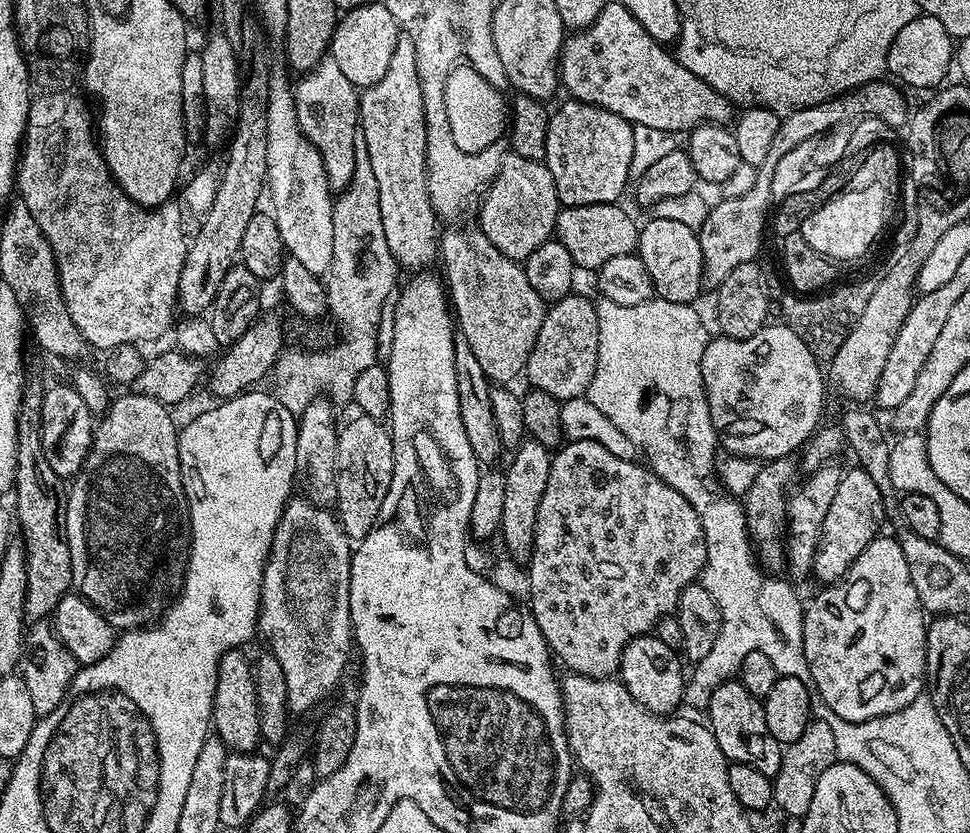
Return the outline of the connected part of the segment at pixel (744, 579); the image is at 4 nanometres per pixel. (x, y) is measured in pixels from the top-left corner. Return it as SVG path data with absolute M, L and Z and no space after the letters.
M600 298L595 301L595 306L598 314L598 364L594 370L594 378L588 387L586 398L590 402L594 402L594 406L598 406L598 410L602 410L602 414L606 414L606 418L610 418L610 422L614 422L614 426L618 426L618 430L622 430L622 434L626 434L626 438L630 438L630 442L634 442L634 446L642 453L642 456L645 456L643 459L646 461L647 467L651 468L658 478L662 478L662 482L666 482L666 486L678 490L678 494L682 494L682 498L686 498L686 502L690 502L690 506L694 506L694 510L702 522L702 534L706 538L706 554L708 557L704 563L702 582L706 586L706 590L710 590L710 598L714 598L714 602L718 602L720 633L718 638L714 638L714 646L711 648L710 654L706 654L706 658L702 658L702 662L698 662L691 669L684 686L684 704L687 707L700 708L700 710L707 709L712 690L722 682L733 679L739 673L742 658L746 658L746 654L750 654L750 650L758 650L760 653L766 654L766 658L770 658L770 662L774 662L774 670L778 670L780 676L793 676L801 680L802 683L811 685L812 679L810 678L810 670L806 662L806 650L804 649L805 601L803 599L800 601L799 594L791 588L793 585L787 579L784 579L785 581L767 580L760 573L760 568L756 565L757 553L754 551L753 541L748 535L748 523L746 522L743 503L737 497L731 496L720 485L720 481L716 479L718 433L716 427L712 424L708 395L704 393L704 383L702 382L702 354L706 350L710 339L710 333L708 333L707 326L704 325L703 318L698 313L692 312L696 310L686 310L685 305L666 302L659 298L642 302L642 306L618 306L618 302L610 302Z

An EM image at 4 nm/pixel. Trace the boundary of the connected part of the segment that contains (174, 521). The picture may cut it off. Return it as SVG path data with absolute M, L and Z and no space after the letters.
M135 391L129 395L120 396L117 400L115 397L109 403L106 415L95 425L88 456L81 466L80 472L75 475L67 489L68 505L66 506L66 534L70 546L70 562L72 563L72 578L75 587L78 589L79 595L83 596L96 611L103 614L116 630L135 630L141 626L151 625L157 618L163 617L166 606L171 605L174 597L184 587L184 572L188 569L188 551L192 545L188 499L184 493L180 459L178 458L178 442L180 441L178 424L172 421L172 416L168 413L171 412L169 405Z

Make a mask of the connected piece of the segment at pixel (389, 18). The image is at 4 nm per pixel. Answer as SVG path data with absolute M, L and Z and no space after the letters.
M362 2L357 8L349 8L337 19L336 29L332 35L330 55L342 74L350 78L350 82L358 90L374 86L382 74L386 74L390 66L390 58L394 55L394 46L398 46L398 38L402 34L402 25L386 10L382 2L368 4Z

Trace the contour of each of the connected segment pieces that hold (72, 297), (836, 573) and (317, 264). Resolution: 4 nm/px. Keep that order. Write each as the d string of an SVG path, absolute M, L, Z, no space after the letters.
M32 64L28 70L28 83L30 85L28 130L24 134L20 149L15 187L18 189L19 199L24 200L30 209L30 214L34 214L34 222L38 222L38 226L42 226L42 234L46 234L46 242L50 242L50 250L54 250L58 278L62 286L62 298L66 302L66 310L70 310L70 318L74 318L74 326L78 326L82 338L93 349L107 350L119 344L140 346L143 345L143 340L158 339L168 327L170 327L169 329L173 327L172 315L177 315L178 312L179 275L182 274L183 263L186 262L189 247L189 241L186 236L184 238L184 224L180 221L181 205L169 202L151 210L141 208L120 188L116 179L108 171L108 163L104 161L104 153L100 150L98 136L94 131L94 116L93 113L92 116L88 113L87 102L89 103L89 101L86 99L76 76L56 76L54 70L50 70L50 66Z
M859 466L845 471L838 482L838 491L830 501L830 510L826 510L826 518L822 522L820 541L814 554L811 575L817 576L821 585L827 586L842 579L850 570L850 566L866 550L871 540L876 539L879 526L886 519L884 499L878 490L878 482L866 474Z
M273 71L269 78L269 102L266 105L266 192L268 196L272 195L271 213L276 220L278 234L282 234L285 253L298 258L298 262L302 262L310 274L324 278L330 270L330 262L334 262L334 189L328 185L322 154L318 154L302 130L296 109L296 90L293 81L288 81L289 73L284 72Z

